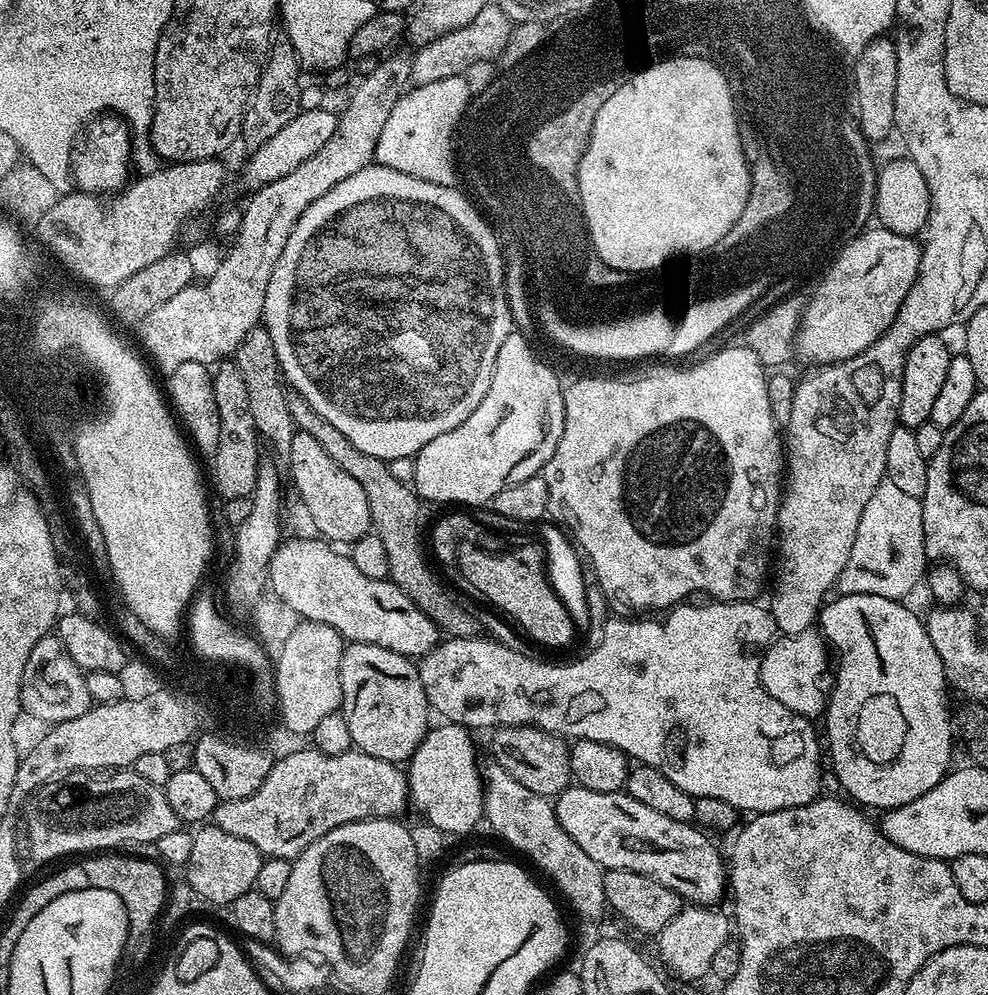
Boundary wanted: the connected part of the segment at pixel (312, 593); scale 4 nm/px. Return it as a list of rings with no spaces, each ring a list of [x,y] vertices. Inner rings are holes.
[[[320,538],[315,539],[285,539],[277,546],[268,567],[268,584],[271,591],[276,592],[300,618],[330,626],[339,636],[344,637],[345,641],[385,647],[386,650],[409,658],[422,657],[440,643],[442,633],[436,623],[426,618],[426,614],[422,614],[422,610],[418,610],[418,606],[414,606],[414,602],[410,602],[410,598],[406,598],[406,594],[402,594],[396,584],[389,579],[366,578],[366,574],[362,574],[362,570],[354,566],[351,555],[344,553],[343,556],[340,553],[343,551],[337,550],[331,543]]]

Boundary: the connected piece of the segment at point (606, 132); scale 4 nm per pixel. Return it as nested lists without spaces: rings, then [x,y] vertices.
[[[702,58],[697,60],[676,60],[676,64],[668,64],[665,61],[660,62],[658,66],[650,66],[645,72],[641,72],[637,76],[630,78],[622,86],[618,86],[618,90],[614,90],[614,94],[602,106],[602,110],[598,110],[598,114],[594,118],[594,126],[592,133],[588,139],[586,150],[582,154],[582,162],[580,164],[580,188],[586,190],[589,196],[586,198],[586,218],[593,226],[600,226],[600,224],[612,224],[612,252],[601,253],[602,262],[606,262],[615,268],[619,264],[639,264],[643,268],[648,266],[660,266],[665,258],[677,259],[677,256],[684,248],[704,248],[705,242],[710,242],[714,238],[714,234],[724,237],[728,231],[738,222],[739,215],[742,214],[743,208],[748,204],[748,198],[754,191],[754,176],[750,171],[750,165],[746,162],[745,158],[741,157],[741,152],[738,151],[741,143],[736,141],[736,132],[739,129],[739,122],[737,120],[736,103],[733,100],[733,90],[728,85],[729,77],[719,72],[712,72],[712,62],[704,61]]]

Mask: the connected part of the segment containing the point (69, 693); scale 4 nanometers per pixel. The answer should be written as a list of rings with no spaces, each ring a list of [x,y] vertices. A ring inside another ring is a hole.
[[[55,634],[43,636],[30,650],[30,658],[24,667],[27,679],[36,680],[36,684],[25,682],[20,691],[20,706],[23,711],[34,718],[44,719],[49,726],[61,724],[70,718],[78,718],[78,714],[86,714],[94,701],[90,698],[90,690],[86,690],[85,673],[66,654],[60,637]]]

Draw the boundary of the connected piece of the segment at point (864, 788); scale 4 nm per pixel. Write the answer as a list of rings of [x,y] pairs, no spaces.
[[[843,594],[837,595],[837,600],[829,599],[825,603],[824,607],[820,609],[820,615],[818,617],[818,628],[822,633],[824,639],[830,645],[831,651],[840,659],[840,665],[835,665],[834,674],[836,670],[836,678],[831,681],[831,691],[828,693],[826,717],[828,716],[828,744],[826,740],[826,748],[832,751],[832,768],[836,771],[836,780],[849,792],[847,795],[851,797],[857,805],[863,806],[865,809],[868,808],[880,808],[879,810],[887,810],[890,808],[897,808],[898,806],[906,806],[906,802],[914,802],[914,798],[922,798],[922,794],[926,794],[926,790],[934,790],[934,786],[938,786],[938,782],[944,776],[947,776],[950,771],[950,765],[948,763],[952,760],[952,732],[954,736],[954,716],[950,711],[950,693],[948,690],[948,682],[944,679],[944,663],[942,658],[938,658],[938,650],[934,650],[934,642],[930,642],[930,634],[926,627],[925,621],[920,620],[907,608],[907,603],[901,602],[899,600],[891,600],[890,598],[882,598],[878,594],[850,594],[845,596]]]

